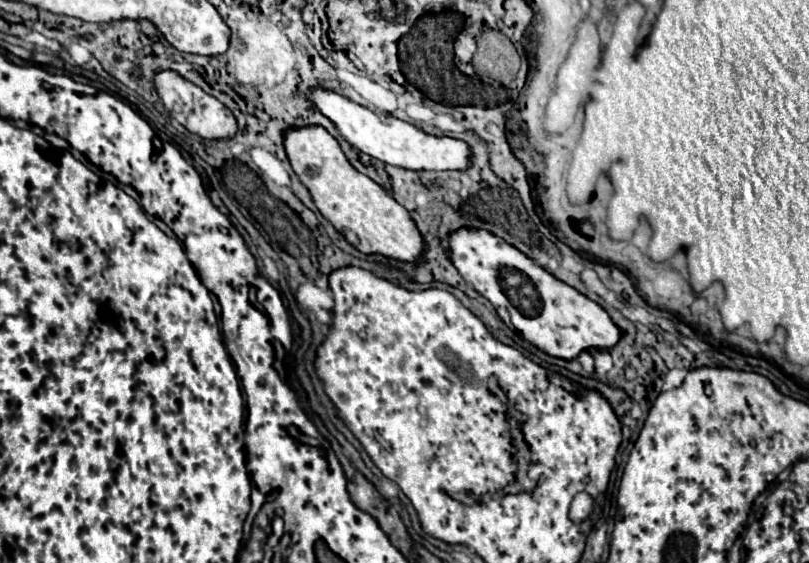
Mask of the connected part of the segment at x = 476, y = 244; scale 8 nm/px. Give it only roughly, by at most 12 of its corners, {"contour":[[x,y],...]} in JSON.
{"contour":[[483,229],[449,259],[545,353],[611,349],[607,311]]}

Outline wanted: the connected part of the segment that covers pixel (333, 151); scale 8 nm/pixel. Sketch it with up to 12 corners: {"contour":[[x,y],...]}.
{"contour":[[321,125],[283,131],[315,207],[361,253],[417,261],[407,209]]}

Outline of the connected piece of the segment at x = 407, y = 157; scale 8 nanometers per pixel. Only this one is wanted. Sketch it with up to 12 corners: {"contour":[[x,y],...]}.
{"contour":[[333,91],[317,109],[357,151],[413,171],[463,171],[461,139],[425,133]]}

